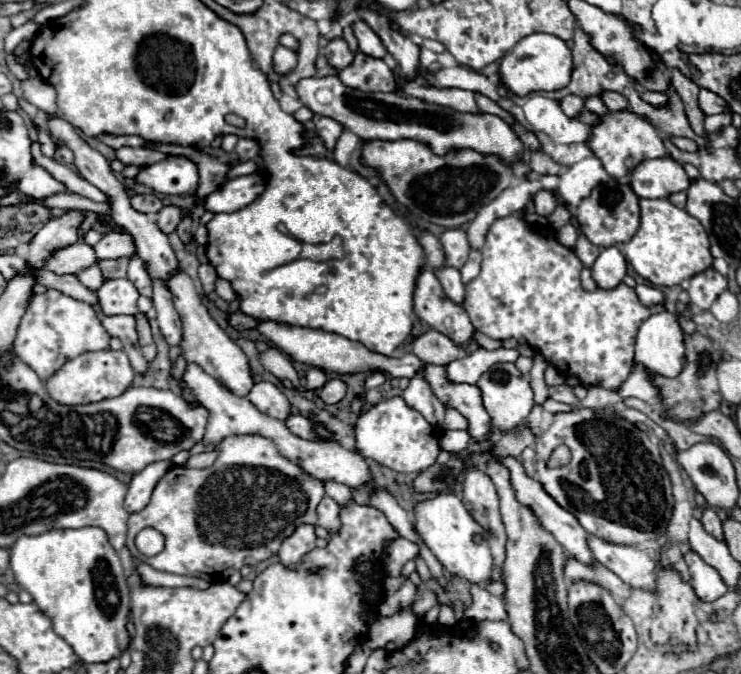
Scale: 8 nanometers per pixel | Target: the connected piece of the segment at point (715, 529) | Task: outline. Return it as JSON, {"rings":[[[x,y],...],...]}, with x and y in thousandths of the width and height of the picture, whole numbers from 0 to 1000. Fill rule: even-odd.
{"rings":[[[953,755],[950,761],[947,761],[947,779],[950,779],[950,785],[953,785],[953,791],[958,791],[964,800],[969,800],[969,803],[977,803],[977,791],[974,791],[974,773],[972,773],[972,767],[966,764],[966,758],[961,758],[961,755]]]}

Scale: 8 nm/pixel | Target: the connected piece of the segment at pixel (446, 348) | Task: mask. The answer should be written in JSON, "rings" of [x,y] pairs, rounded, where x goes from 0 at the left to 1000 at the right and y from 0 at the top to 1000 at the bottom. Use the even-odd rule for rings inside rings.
{"rings":[[[580,488],[556,509],[556,524],[575,539],[605,542],[607,536],[615,536],[618,530],[623,530],[623,515],[602,503],[602,497]]]}

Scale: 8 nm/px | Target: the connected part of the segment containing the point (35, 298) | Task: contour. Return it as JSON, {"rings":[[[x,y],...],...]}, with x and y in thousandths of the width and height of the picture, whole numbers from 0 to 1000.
{"rings":[[[65,429],[54,438],[43,438],[35,464],[30,467],[24,497],[19,506],[19,524],[30,539],[49,550],[49,556],[62,565],[76,547],[81,547],[89,536],[119,524],[119,521],[140,521],[148,518],[148,497],[127,467],[127,458],[111,447],[94,444],[81,432]]]}

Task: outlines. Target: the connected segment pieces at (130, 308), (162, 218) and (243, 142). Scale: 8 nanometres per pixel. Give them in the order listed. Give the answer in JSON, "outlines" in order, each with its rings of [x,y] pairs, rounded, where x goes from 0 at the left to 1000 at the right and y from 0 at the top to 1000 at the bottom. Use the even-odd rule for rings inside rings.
{"outlines":[[[[148,414],[132,429],[132,444],[143,467],[184,467],[186,441],[189,435],[175,414]]],[[[227,304],[227,307],[221,307],[221,310],[213,316],[211,334],[216,337],[219,346],[229,349],[232,343],[238,343],[238,337],[240,337],[240,331],[243,331],[243,322],[246,322],[246,313],[238,310],[238,307],[232,307],[232,304]]],[[[327,203],[318,215],[318,224],[321,224],[321,233],[324,239],[335,239],[335,236],[345,236],[348,227],[351,227],[351,212],[345,206],[335,206],[335,203]]]]}

